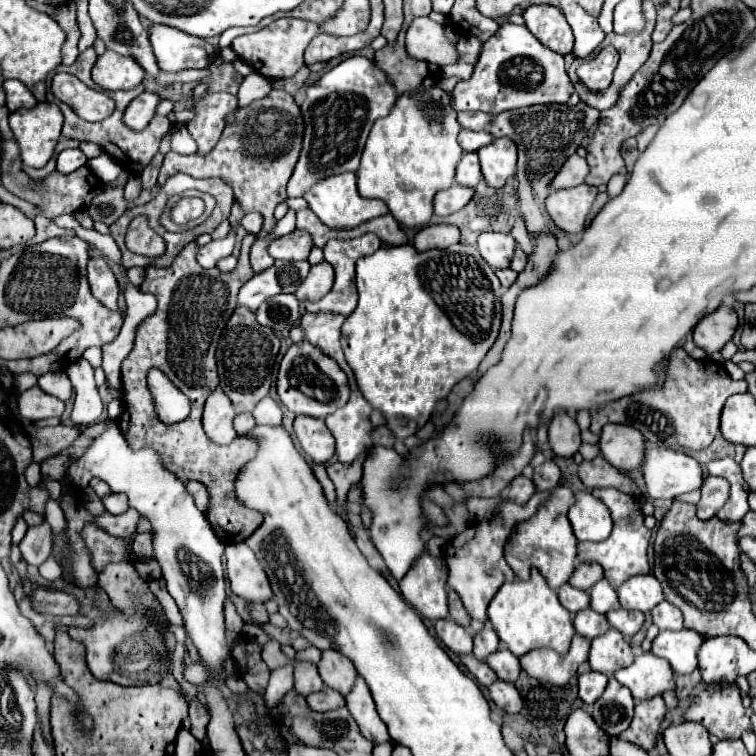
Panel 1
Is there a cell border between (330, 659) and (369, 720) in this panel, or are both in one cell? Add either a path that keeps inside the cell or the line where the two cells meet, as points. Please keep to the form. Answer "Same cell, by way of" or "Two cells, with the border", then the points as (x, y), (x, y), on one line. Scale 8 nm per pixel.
Two cells, with the border (343, 698), (351, 691), (351, 688), (354, 686), (355, 680), (357, 679), (358, 675)

